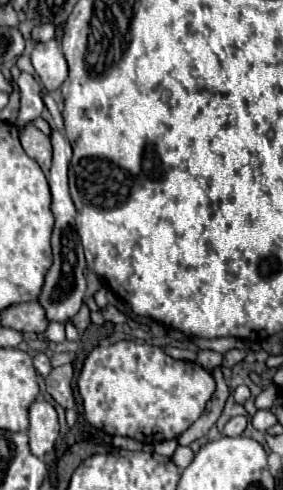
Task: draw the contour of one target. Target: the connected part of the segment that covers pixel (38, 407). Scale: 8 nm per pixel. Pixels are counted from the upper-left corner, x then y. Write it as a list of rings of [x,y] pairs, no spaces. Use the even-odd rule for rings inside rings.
[[[38,397],[30,405],[28,437],[30,437],[32,453],[36,457],[44,457],[48,451],[52,451],[58,439],[58,433],[60,433],[60,425],[58,425],[56,409],[48,401]]]

